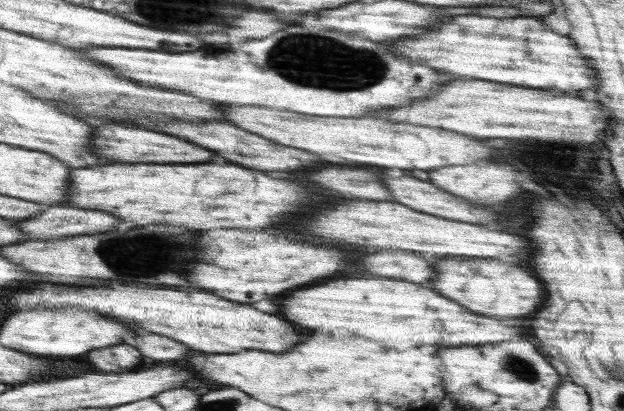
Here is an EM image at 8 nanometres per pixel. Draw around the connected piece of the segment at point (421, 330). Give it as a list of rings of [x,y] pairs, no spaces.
[[[383,277],[337,279],[325,285],[295,291],[283,303],[285,319],[323,333],[345,329],[353,335],[363,335],[381,341],[393,349],[409,349],[417,345],[479,345],[499,343],[523,335],[517,325],[507,325],[503,319],[487,317],[465,309],[463,305],[425,289],[411,281],[393,281]]]

